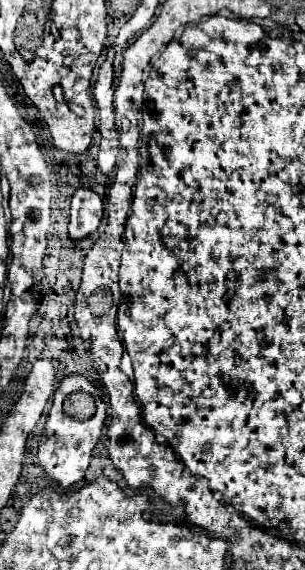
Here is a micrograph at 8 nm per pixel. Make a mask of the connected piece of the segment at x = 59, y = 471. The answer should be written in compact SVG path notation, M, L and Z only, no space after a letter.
M79 374L65 376L61 380L59 388L55 390L53 406L49 410L49 420L47 420L45 430L41 434L41 440L39 440L39 464L47 472L47 476L51 480L59 482L59 486L63 486L63 488L69 488L75 482L83 480L83 474L89 468L91 452L93 452L93 448L95 448L95 444L97 444L97 440L101 436L101 428L103 428L103 426L85 426L87 420L85 422L77 422L71 416L65 416L65 412L63 412L63 400L71 392L91 392L95 396L95 402L103 404L101 398L99 398L99 394L95 392L95 386L85 376L79 376Z

